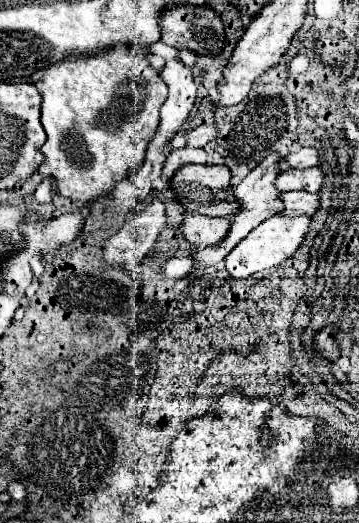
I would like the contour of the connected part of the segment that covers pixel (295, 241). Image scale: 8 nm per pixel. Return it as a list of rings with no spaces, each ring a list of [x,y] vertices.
[[[276,214],[268,220],[264,220],[244,240],[240,240],[240,244],[226,256],[226,270],[228,270],[230,278],[242,280],[242,278],[248,278],[254,272],[278,266],[282,260],[290,258],[296,252],[296,248],[302,244],[302,240],[308,232],[308,224],[310,224],[308,216],[284,218],[284,216]]]

